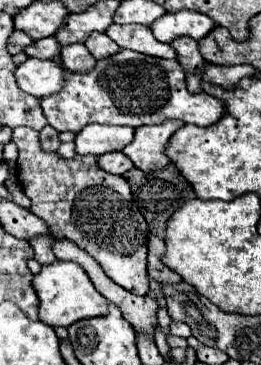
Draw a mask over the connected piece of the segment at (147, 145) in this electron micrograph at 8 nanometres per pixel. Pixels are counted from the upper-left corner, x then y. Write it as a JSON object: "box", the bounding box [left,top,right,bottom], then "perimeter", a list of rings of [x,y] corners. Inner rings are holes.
{"box":[123,120,183,172],"perimeter":[[[169,120],[163,124],[151,124],[151,126],[141,126],[135,132],[135,138],[131,144],[123,148],[123,152],[131,158],[135,168],[143,172],[153,172],[161,170],[171,164],[169,156],[165,154],[167,144],[171,136],[181,128],[183,124],[177,120]]]}

